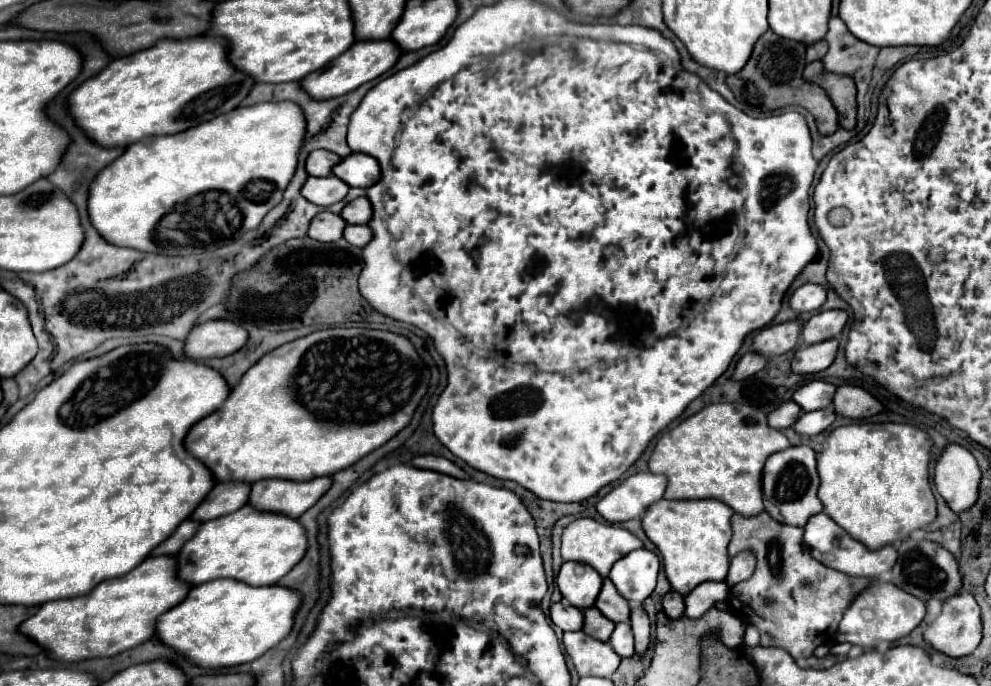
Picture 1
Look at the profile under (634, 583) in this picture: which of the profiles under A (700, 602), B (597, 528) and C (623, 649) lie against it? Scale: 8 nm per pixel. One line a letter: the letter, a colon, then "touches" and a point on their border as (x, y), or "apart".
A: apart
B: touches (621, 558)
C: apart

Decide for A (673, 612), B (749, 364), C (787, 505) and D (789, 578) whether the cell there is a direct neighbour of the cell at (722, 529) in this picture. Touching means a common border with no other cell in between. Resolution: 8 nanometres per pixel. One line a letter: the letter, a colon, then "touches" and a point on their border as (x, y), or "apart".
A: touches (677, 592)
B: apart
C: apart
D: touches (731, 536)

